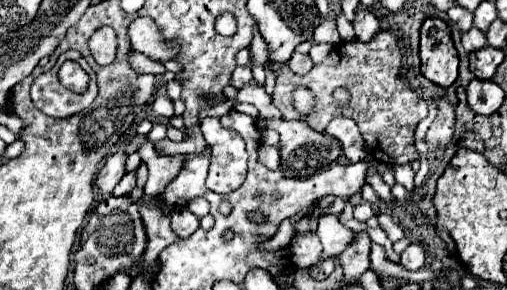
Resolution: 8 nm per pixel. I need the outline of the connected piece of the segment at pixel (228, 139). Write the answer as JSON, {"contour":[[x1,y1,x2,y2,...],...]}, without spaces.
{"contour":[[206,117,200,122,200,130,206,142,213,142,206,186,222,195,236,191,246,177,248,153,244,139,222,127,218,117]]}

